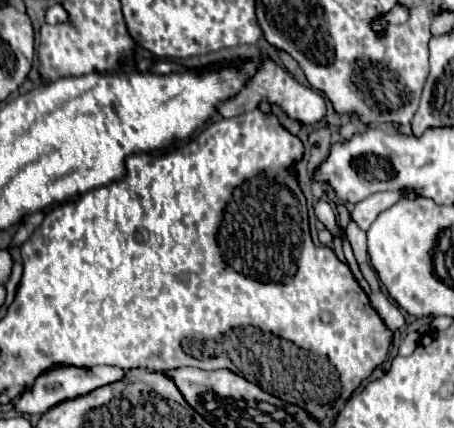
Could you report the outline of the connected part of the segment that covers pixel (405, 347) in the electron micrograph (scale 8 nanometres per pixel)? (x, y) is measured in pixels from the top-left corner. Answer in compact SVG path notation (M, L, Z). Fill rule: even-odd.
M418 332L409 333L399 347L399 355L405 356L413 353L421 339Z

